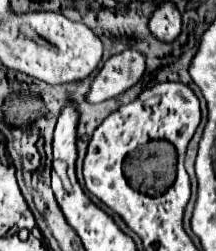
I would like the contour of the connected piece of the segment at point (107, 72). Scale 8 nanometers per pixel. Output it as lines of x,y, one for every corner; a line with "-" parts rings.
125,49
105,61
95,75
85,99
89,103
101,103
125,93
133,87
145,71
145,57
139,51

